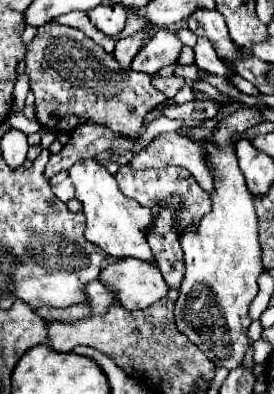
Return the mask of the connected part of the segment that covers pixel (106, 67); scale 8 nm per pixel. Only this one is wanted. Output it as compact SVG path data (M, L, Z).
M48 23L38 29L26 45L26 73L36 95L36 119L42 127L68 133L86 121L98 121L118 135L136 137L146 115L166 103L166 95L152 87L152 77L136 71L122 71L114 59L102 51L80 29Z

